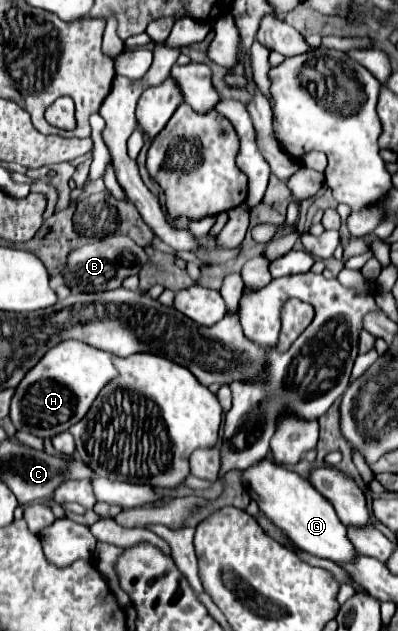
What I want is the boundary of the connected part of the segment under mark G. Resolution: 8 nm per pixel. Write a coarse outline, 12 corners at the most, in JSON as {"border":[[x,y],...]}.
{"border":[[267,458],[243,472],[259,510],[337,564],[359,552],[331,502]]}

